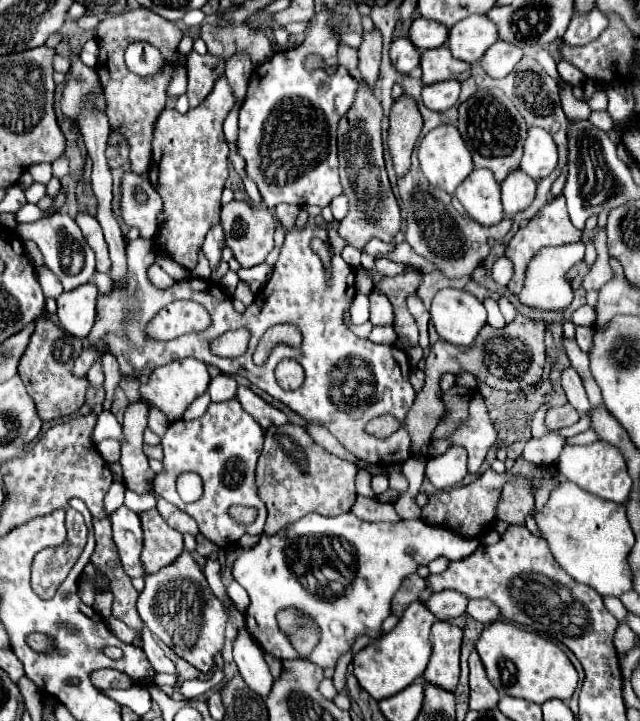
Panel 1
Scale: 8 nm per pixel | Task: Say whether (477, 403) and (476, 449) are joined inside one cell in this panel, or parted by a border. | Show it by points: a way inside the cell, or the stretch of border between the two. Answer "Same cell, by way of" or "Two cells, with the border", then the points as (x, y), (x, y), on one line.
Same cell, by way of (483, 426)

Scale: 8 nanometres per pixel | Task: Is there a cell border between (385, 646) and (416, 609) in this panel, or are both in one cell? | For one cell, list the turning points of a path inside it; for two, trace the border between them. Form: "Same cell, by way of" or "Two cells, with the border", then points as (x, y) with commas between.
Same cell, by way of (408, 630)

